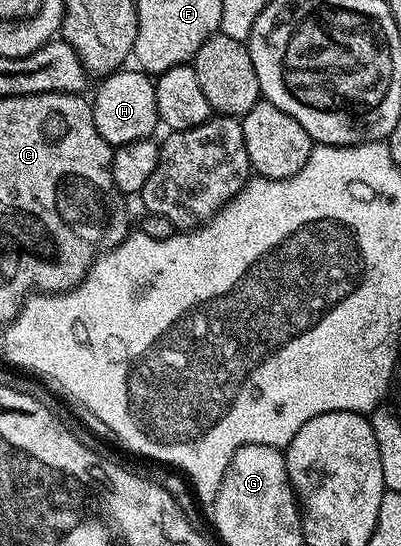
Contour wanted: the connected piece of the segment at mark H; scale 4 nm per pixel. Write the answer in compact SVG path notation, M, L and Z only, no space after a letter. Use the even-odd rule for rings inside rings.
M144 72L110 73L97 89L93 101L91 97L91 124L97 133L111 147L129 145L133 141L143 141L150 136L153 128L158 128L157 104L154 97L154 82Z

